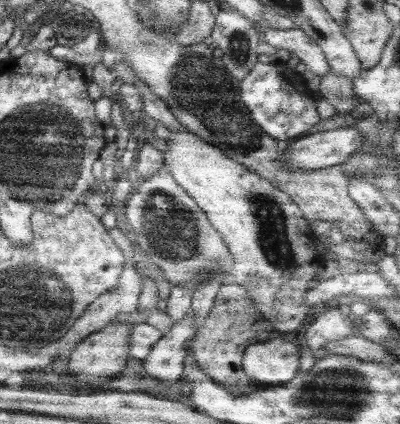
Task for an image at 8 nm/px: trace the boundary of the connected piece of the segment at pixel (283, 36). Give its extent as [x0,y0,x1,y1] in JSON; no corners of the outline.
[261,30,331,77]

